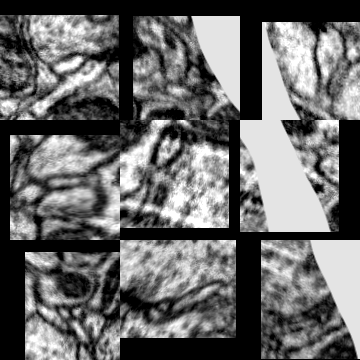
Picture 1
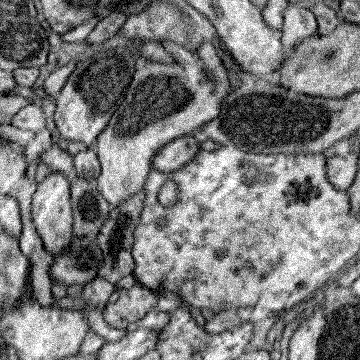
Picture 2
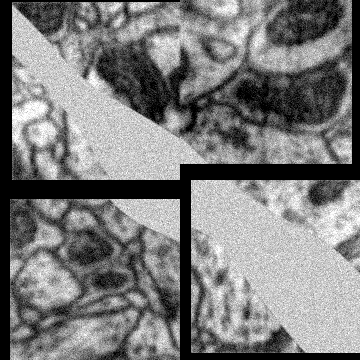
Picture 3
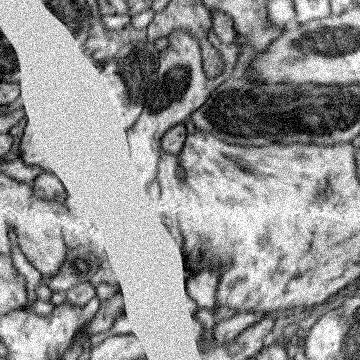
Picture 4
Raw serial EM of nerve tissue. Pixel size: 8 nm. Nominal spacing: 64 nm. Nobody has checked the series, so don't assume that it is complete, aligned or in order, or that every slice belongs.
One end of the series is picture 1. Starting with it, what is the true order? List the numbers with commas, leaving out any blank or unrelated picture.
1, 2, 4, 3

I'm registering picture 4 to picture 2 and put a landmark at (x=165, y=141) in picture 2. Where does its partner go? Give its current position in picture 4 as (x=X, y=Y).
(x=172, y=127)

